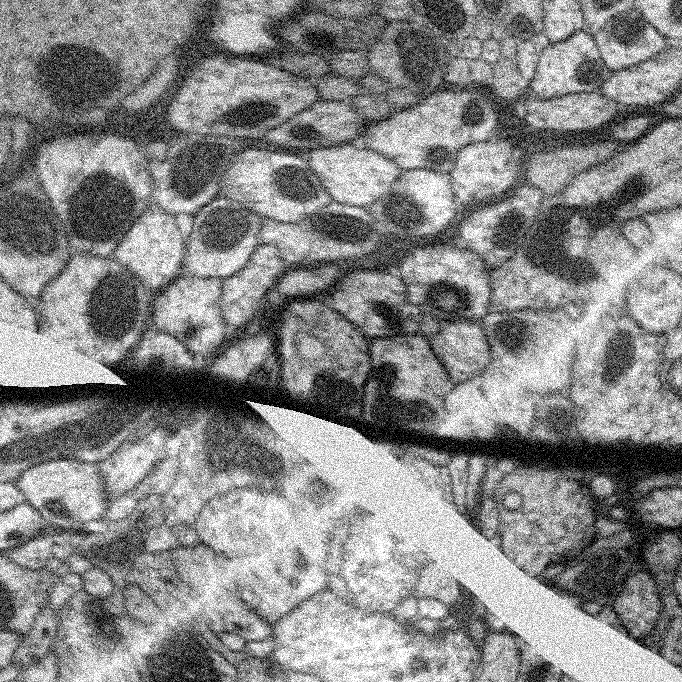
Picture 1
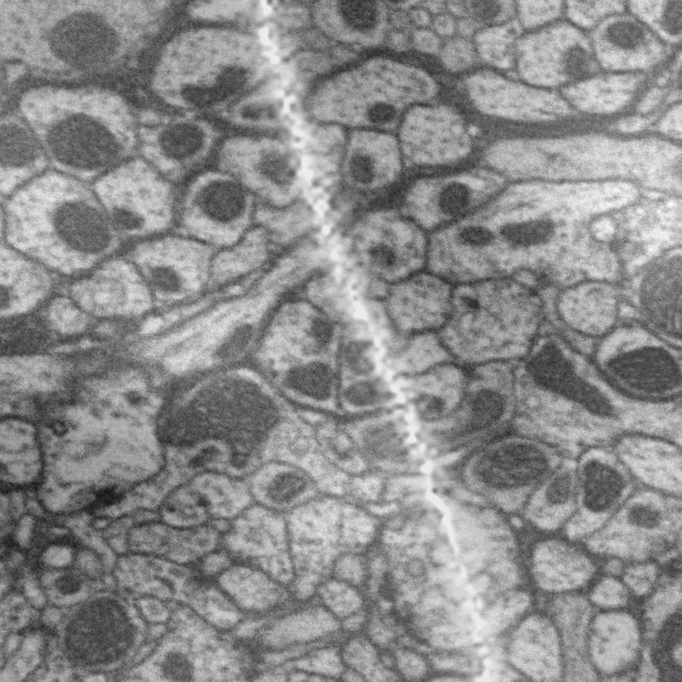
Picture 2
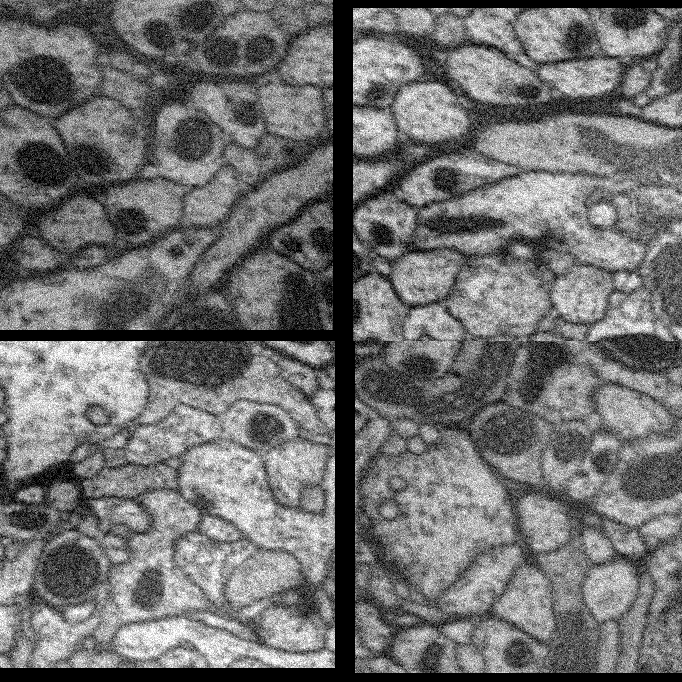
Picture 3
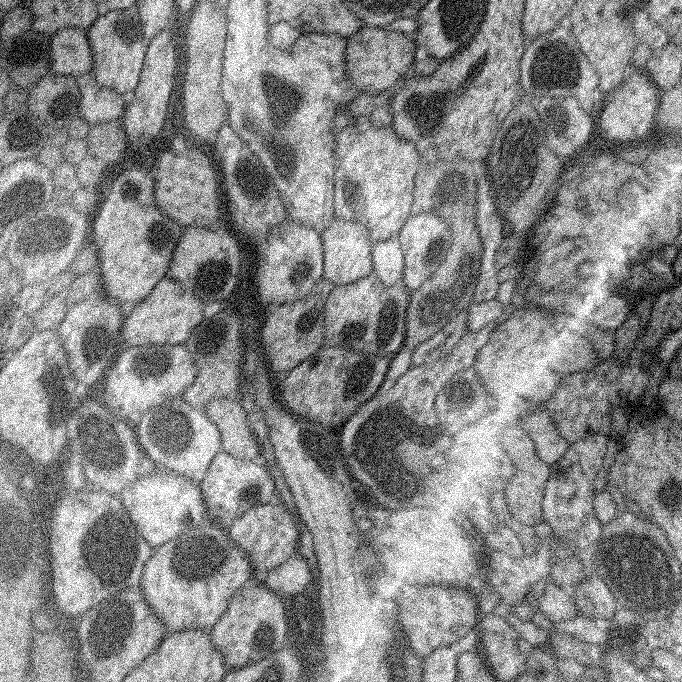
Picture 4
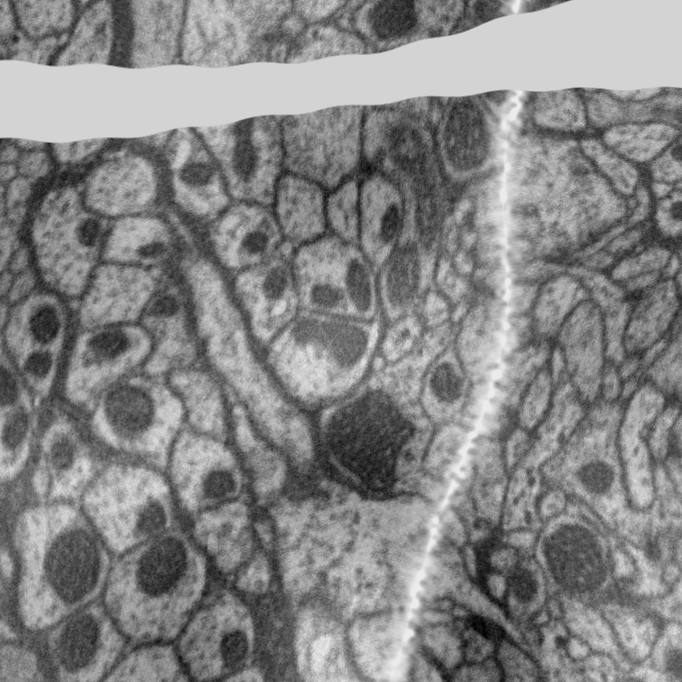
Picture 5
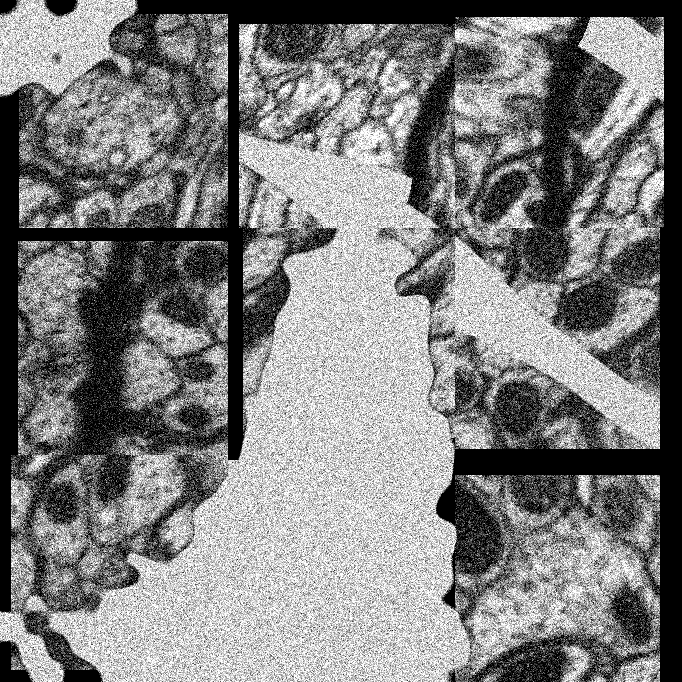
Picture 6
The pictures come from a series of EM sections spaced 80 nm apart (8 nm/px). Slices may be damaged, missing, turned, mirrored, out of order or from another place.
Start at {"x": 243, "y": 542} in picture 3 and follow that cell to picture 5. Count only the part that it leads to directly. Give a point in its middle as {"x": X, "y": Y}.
{"x": 521, "y": 509}

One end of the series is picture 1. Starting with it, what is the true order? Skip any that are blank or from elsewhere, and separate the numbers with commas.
1, 6, 4, 2, 5, 3

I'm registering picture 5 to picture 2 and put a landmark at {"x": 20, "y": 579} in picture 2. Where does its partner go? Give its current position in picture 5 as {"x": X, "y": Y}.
{"x": 520, "y": 626}

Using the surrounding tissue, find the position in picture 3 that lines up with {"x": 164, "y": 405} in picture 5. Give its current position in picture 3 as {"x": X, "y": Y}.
{"x": 204, "y": 172}

